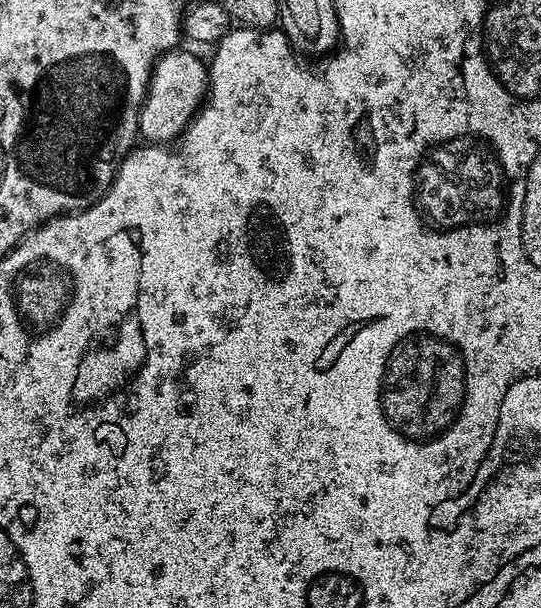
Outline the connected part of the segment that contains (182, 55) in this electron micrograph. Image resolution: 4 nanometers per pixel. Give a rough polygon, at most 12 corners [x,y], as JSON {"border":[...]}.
{"border":[[165,52],[138,115],[160,145],[177,141],[208,95],[200,57]]}

